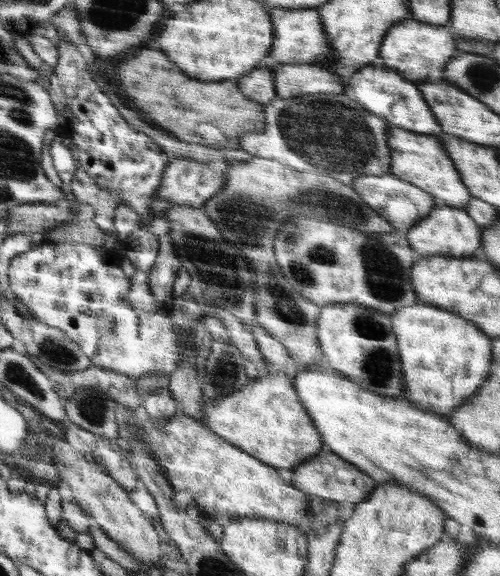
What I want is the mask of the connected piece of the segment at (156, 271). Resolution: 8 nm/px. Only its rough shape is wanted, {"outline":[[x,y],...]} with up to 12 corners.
{"outline":[[170,236],[159,237],[150,291],[158,309],[170,301],[180,269]]}

